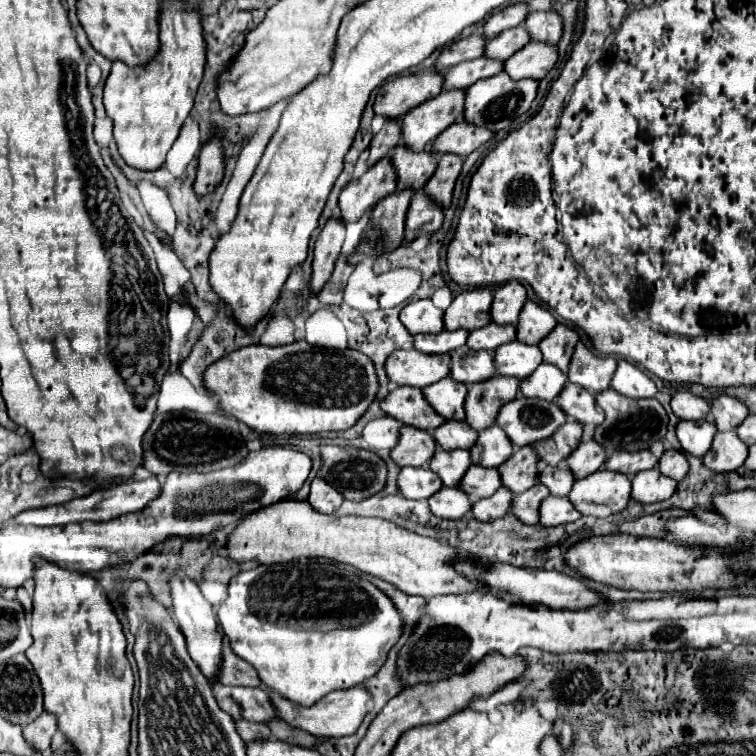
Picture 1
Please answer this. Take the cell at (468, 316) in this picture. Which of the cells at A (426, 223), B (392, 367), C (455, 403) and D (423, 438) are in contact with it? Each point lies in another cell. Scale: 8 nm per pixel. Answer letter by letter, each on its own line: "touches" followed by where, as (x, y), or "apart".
A: apart
B: apart
C: apart
D: apart

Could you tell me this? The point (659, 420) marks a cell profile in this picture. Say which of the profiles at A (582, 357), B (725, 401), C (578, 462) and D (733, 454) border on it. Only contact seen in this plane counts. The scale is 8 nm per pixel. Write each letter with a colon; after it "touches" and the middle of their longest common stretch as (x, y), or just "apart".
A: touches (602, 390)
B: apart
C: touches (601, 445)
D: apart

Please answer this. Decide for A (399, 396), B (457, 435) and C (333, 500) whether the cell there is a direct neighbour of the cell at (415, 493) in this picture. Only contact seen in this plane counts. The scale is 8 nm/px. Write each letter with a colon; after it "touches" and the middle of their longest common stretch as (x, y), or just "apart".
A: apart
B: apart
C: apart

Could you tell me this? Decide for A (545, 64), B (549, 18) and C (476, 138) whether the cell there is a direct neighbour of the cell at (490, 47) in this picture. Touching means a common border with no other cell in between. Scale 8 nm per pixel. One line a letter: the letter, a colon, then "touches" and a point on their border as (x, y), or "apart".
A: touches (516, 51)
B: touches (526, 31)
C: apart

